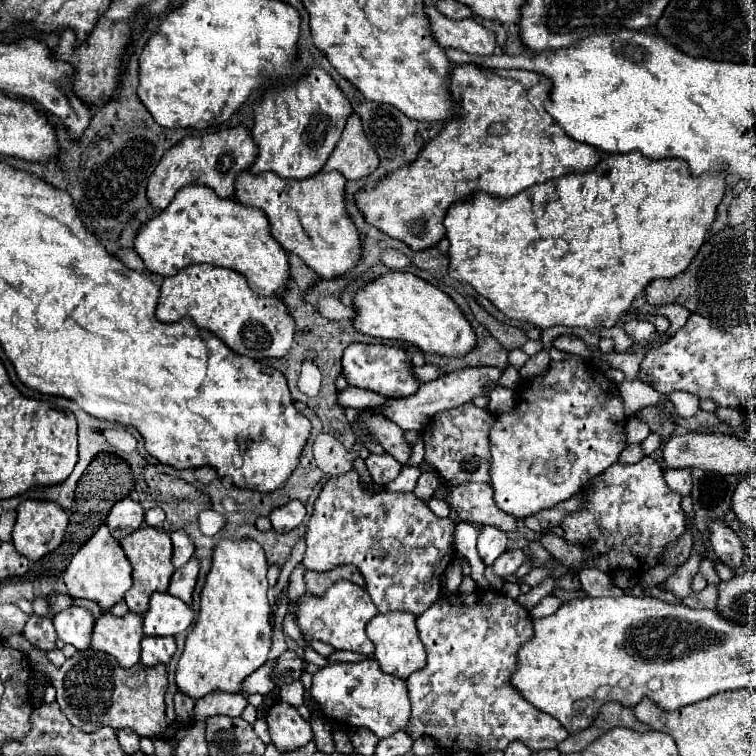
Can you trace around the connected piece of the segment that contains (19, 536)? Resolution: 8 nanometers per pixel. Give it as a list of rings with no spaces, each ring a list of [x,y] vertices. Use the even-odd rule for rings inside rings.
[[[24,499],[16,513],[18,519],[12,529],[12,543],[28,559],[36,561],[62,543],[68,513],[54,501]]]

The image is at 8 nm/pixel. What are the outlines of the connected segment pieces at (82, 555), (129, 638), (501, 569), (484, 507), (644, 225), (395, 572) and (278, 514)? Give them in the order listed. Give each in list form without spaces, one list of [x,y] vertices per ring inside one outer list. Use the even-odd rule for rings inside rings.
[[[102,525],[72,557],[70,565],[64,571],[64,583],[72,597],[96,601],[102,605],[104,611],[124,599],[126,591],[132,587],[132,571],[124,549],[120,547],[118,539],[110,535],[106,525]]]
[[[106,611],[94,623],[90,649],[116,657],[116,661],[128,669],[140,661],[142,637],[142,615],[128,613],[124,617],[116,617]]]
[[[510,549],[510,551],[506,551],[504,555],[500,555],[500,557],[494,561],[492,569],[494,569],[494,573],[496,573],[498,577],[508,577],[508,575],[516,573],[516,569],[518,569],[524,561],[526,561],[526,555],[524,555],[522,549]]]
[[[446,483],[446,485],[450,489],[448,503],[458,513],[460,519],[468,523],[492,525],[500,531],[518,529],[516,517],[498,509],[494,501],[494,491],[488,483],[466,483],[466,485]]]
[[[632,151],[628,155],[606,155],[602,157],[602,163],[590,171],[590,173],[568,173],[564,177],[552,179],[548,183],[540,183],[536,187],[528,187],[528,191],[522,191],[520,195],[514,195],[512,199],[496,199],[484,193],[476,193],[468,197],[468,201],[462,201],[448,209],[446,213],[446,237],[450,241],[450,267],[448,275],[452,279],[464,281],[472,285],[482,297],[492,301],[508,319],[530,323],[538,329],[550,329],[554,325],[564,327],[582,327],[588,333],[598,333],[600,327],[614,327],[616,321],[630,309],[632,301],[640,297],[646,289],[646,285],[658,277],[674,277],[682,273],[690,261],[692,255],[698,253],[700,245],[704,243],[704,237],[708,233],[708,227],[712,225],[716,217],[716,207],[724,197],[724,175],[702,175],[700,179],[692,179],[688,165],[682,159],[648,159],[640,155],[640,151]]]
[[[348,471],[344,475],[330,477],[324,483],[306,527],[306,553],[302,563],[312,571],[328,571],[344,563],[356,565],[366,581],[364,589],[368,591],[378,613],[408,611],[420,615],[440,595],[440,579],[454,559],[454,529],[456,523],[450,517],[436,517],[414,493],[368,493],[362,489],[360,475],[356,471]]]
[[[290,501],[282,507],[276,507],[270,513],[270,521],[278,533],[286,533],[286,531],[292,531],[294,527],[298,527],[304,521],[304,515],[306,515],[304,505],[300,501]]]

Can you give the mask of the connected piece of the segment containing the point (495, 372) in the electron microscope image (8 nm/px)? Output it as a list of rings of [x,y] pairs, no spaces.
[[[476,367],[472,371],[454,371],[450,375],[442,375],[442,377],[434,379],[430,383],[422,383],[414,395],[394,399],[394,403],[390,403],[388,407],[382,407],[380,413],[386,415],[388,419],[392,419],[402,429],[424,429],[430,423],[432,415],[460,407],[478,395],[488,395],[500,383],[500,377],[502,377],[502,371],[496,367]]]

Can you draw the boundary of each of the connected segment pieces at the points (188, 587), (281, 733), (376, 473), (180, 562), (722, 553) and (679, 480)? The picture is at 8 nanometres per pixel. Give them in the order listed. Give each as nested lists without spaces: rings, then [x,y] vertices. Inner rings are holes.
[[[194,559],[192,563],[188,563],[188,567],[174,571],[168,593],[190,605],[192,603],[192,591],[194,591],[194,585],[196,585],[196,577],[198,577],[198,563]]]
[[[286,703],[274,705],[268,711],[266,723],[268,723],[270,739],[280,751],[300,749],[312,739],[310,723],[298,715],[296,707],[290,707]]]
[[[370,455],[366,459],[366,467],[376,485],[386,485],[394,481],[402,471],[402,465],[392,455]]]
[[[172,533],[170,537],[174,543],[172,565],[174,565],[174,569],[180,569],[194,557],[194,543],[186,537],[186,533]]]
[[[722,519],[710,521],[708,533],[710,533],[710,547],[716,553],[716,557],[730,567],[740,567],[744,561],[744,549],[740,537]]]
[[[666,469],[664,479],[674,493],[678,493],[682,497],[686,497],[690,493],[690,487],[692,487],[690,469]]]

